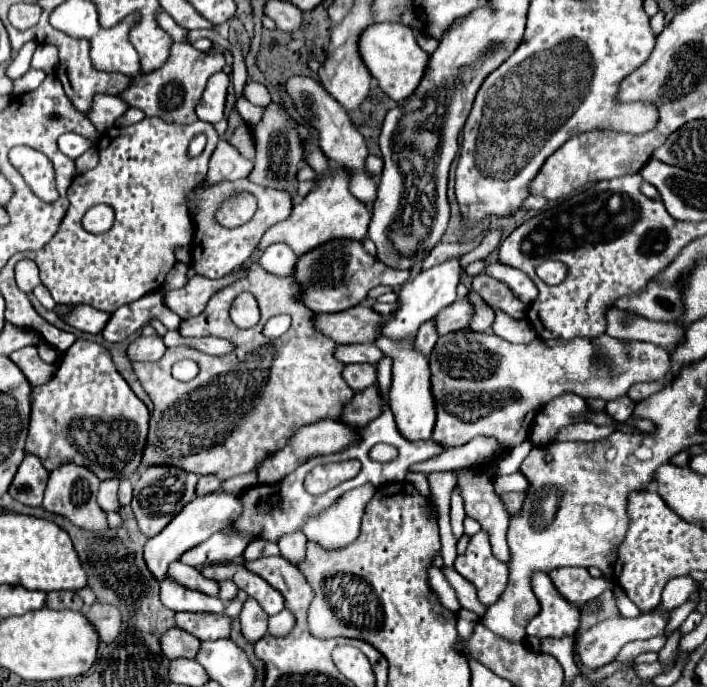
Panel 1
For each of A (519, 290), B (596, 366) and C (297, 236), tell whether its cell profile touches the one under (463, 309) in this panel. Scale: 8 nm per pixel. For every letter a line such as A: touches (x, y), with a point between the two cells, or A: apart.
A: apart
B: touches (453, 331)
C: apart

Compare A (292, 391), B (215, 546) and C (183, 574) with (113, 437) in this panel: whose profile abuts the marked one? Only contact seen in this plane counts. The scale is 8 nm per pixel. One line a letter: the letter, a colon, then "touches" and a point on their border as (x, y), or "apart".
A: touches (144, 444)
B: apart
C: apart

